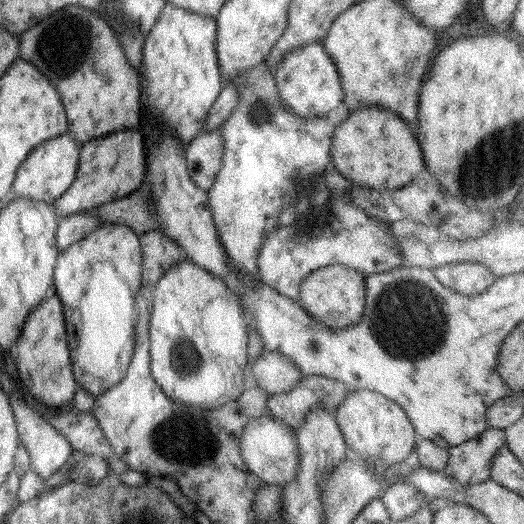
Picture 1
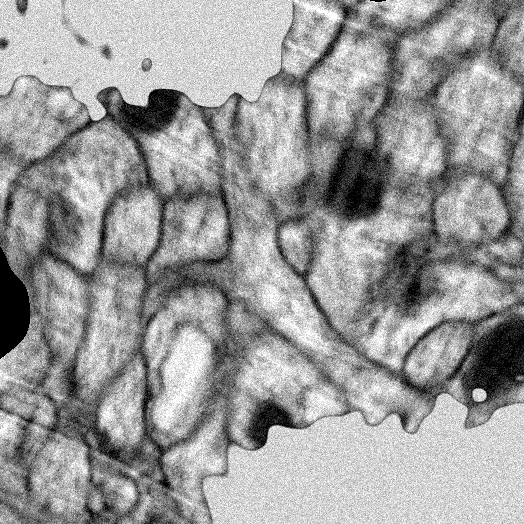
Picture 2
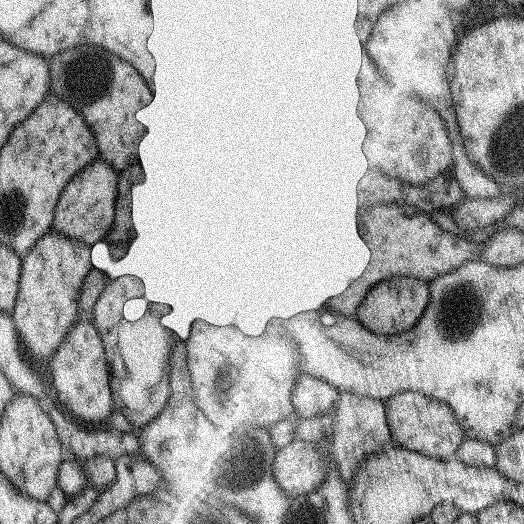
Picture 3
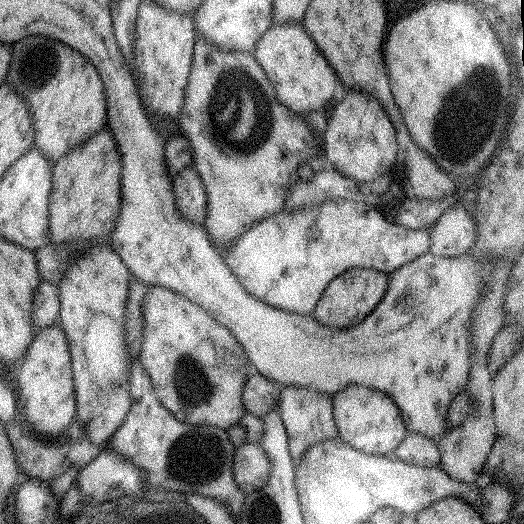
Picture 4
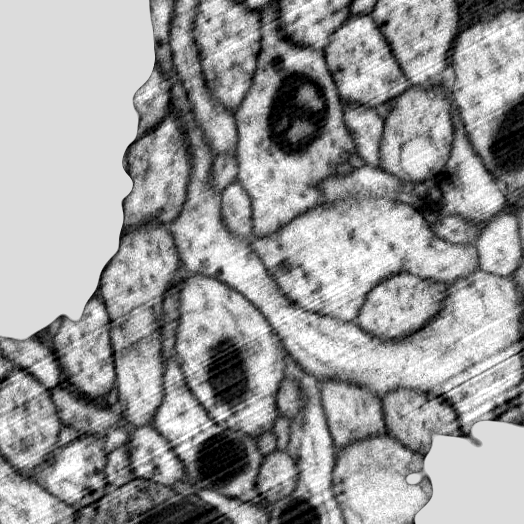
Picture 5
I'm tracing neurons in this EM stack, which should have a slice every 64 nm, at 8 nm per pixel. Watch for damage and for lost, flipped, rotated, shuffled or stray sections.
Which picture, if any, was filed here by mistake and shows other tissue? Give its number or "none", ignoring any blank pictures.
none

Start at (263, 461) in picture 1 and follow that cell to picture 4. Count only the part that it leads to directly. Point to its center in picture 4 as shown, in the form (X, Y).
(251, 465)

